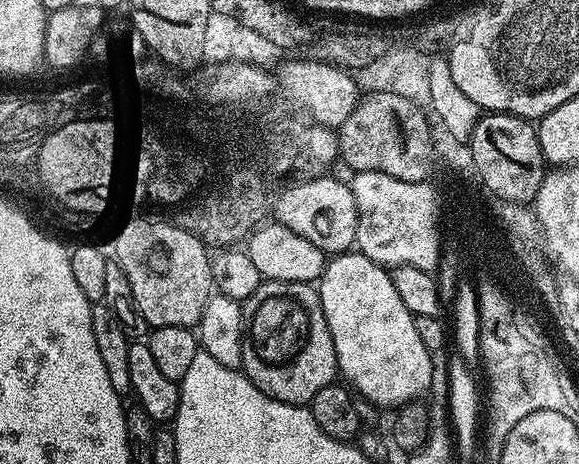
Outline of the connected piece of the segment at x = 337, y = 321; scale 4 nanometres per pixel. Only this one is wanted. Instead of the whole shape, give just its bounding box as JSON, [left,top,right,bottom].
[317,252,436,408]

